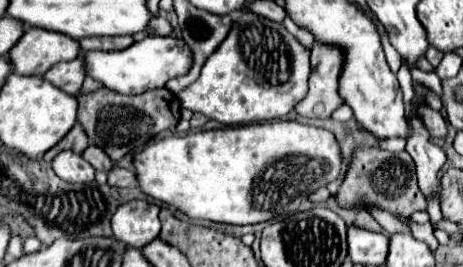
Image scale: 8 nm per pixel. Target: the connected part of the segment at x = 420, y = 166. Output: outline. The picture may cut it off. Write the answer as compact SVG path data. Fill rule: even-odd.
M409 111L409 123L413 127L411 137L407 139L407 153L413 157L417 165L417 177L421 191L429 197L433 191L439 191L439 179L437 171L445 163L445 153L441 147L433 145L429 141L429 131L425 131L425 125L421 123L419 115L411 115Z

